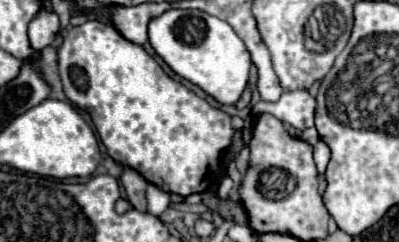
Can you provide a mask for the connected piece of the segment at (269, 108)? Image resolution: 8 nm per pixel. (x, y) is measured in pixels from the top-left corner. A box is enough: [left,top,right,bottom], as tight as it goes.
[252,91,316,129]

